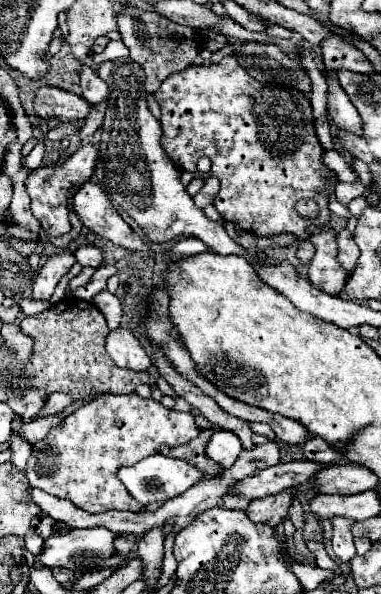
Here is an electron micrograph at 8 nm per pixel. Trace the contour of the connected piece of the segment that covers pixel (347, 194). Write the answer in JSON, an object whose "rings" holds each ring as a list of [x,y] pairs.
{"rings":[[[337,184],[335,188],[335,198],[341,202],[341,204],[349,204],[353,198],[365,194],[365,186],[363,184],[357,184],[357,186],[347,186],[347,184]]]}

